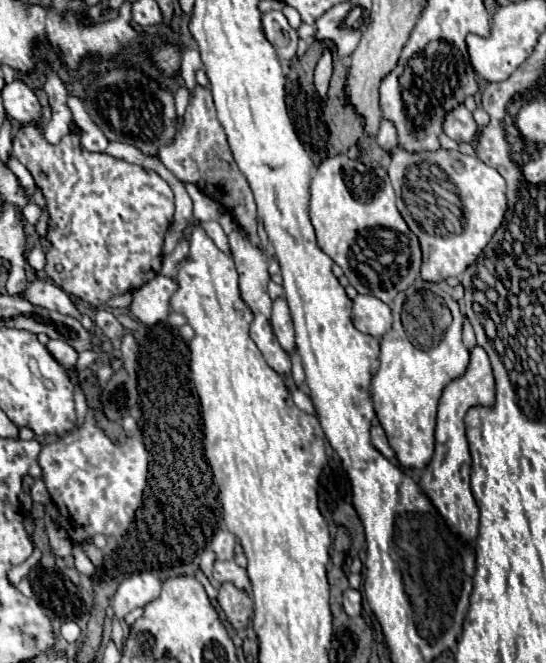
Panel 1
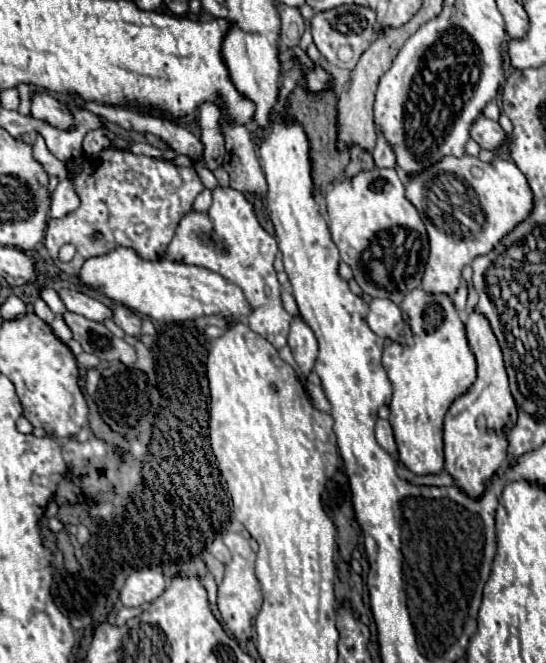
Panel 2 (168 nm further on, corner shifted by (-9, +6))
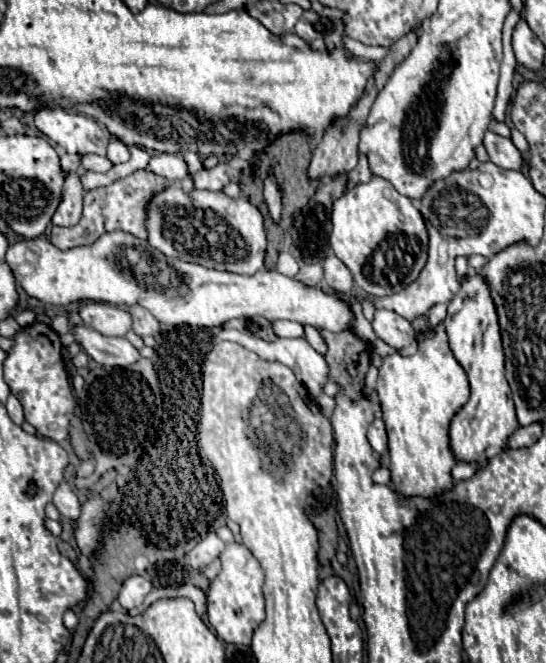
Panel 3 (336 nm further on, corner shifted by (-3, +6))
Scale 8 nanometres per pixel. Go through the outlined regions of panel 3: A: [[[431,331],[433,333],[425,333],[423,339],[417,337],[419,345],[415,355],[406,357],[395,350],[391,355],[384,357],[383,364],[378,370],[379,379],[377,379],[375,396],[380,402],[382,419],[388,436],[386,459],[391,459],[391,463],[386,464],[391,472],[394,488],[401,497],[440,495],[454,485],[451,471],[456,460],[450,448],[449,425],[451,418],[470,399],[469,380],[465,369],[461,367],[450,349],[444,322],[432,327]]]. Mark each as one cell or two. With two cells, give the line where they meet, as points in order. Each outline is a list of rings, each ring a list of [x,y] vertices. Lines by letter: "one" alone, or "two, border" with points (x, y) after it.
A: one

